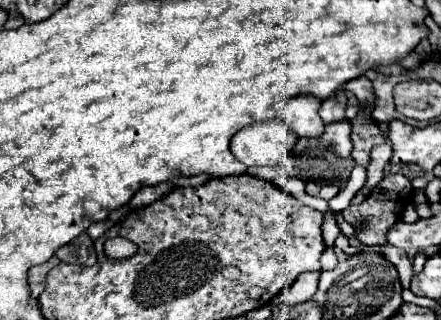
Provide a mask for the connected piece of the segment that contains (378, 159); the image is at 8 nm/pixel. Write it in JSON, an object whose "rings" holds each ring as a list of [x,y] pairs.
{"rings":[[[384,143],[384,145],[380,145],[380,147],[374,147],[372,153],[370,153],[370,157],[372,157],[372,161],[370,161],[370,165],[368,165],[368,179],[366,179],[366,185],[358,191],[356,201],[362,201],[362,199],[372,191],[372,187],[382,179],[382,171],[386,169],[386,163],[388,163],[390,157],[392,157],[392,147],[390,147],[390,143]]]}

